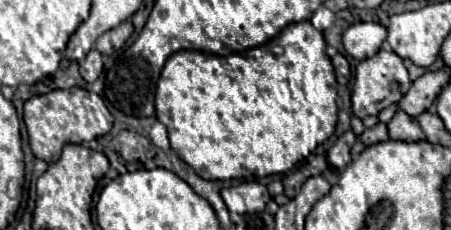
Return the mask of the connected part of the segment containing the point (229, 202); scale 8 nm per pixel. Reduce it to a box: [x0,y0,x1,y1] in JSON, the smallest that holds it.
[222,182,270,214]

